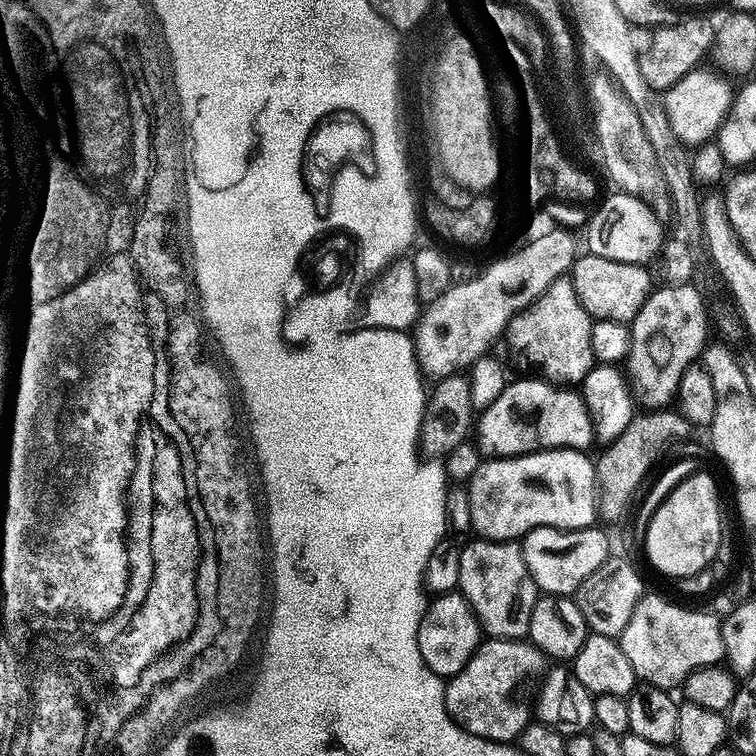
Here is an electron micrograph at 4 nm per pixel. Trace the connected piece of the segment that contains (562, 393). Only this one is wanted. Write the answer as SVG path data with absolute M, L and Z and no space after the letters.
M543 378L536 380L516 380L505 383L502 394L490 402L478 416L474 424L474 440L485 457L514 457L530 455L532 452L549 452L552 448L589 449L593 441L591 420L584 405L584 397L579 391L568 386L557 386Z

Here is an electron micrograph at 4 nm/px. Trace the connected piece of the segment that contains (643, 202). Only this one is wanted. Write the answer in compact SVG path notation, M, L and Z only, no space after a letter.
M621 190L613 191L613 196L608 196L600 204L600 209L593 211L588 217L586 232L588 232L587 251L593 256L610 258L616 262L630 262L631 264L647 265L648 260L655 261L661 255L661 251L666 241L664 234L665 221L656 216L655 210L645 197L632 195Z

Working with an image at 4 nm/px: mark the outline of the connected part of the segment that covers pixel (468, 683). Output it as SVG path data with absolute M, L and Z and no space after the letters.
M485 639L472 653L466 666L445 683L444 705L453 721L470 734L487 740L515 741L530 722L534 682L539 681L545 671L544 653L527 639Z

